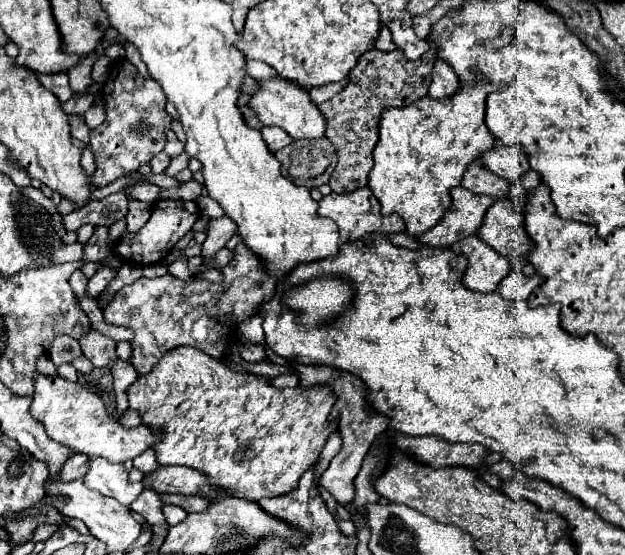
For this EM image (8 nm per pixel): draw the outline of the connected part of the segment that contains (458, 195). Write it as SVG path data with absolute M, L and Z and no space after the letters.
M454 187L450 191L452 207L444 213L438 225L416 237L416 241L428 247L450 247L452 243L476 233L484 213L494 203L490 197L480 197L466 193L464 187Z

